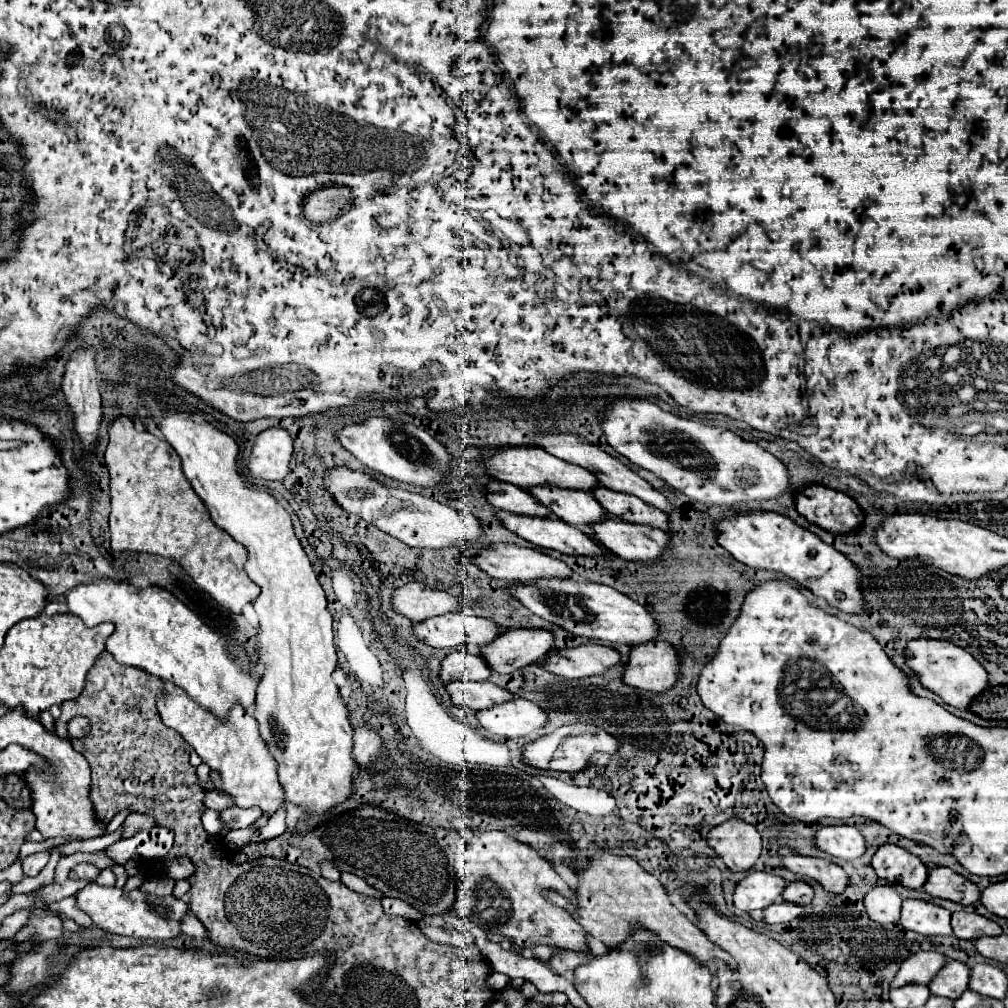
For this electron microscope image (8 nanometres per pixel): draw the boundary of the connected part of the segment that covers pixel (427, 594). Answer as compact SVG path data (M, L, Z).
M405 583L393 591L391 607L413 623L419 623L421 619L457 611L457 599L445 591L431 589L429 585Z

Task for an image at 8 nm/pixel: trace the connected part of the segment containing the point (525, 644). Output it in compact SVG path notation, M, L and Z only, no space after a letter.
M513 629L501 633L491 643L481 645L479 655L495 673L513 673L543 659L555 645L555 637L543 629Z

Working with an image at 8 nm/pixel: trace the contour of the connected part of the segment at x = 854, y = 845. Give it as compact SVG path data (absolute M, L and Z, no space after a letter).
M827 825L815 833L815 847L837 859L859 859L865 853L865 839L857 827Z

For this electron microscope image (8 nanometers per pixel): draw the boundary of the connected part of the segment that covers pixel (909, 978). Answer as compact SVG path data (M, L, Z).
M929 951L913 953L901 963L895 979L891 981L891 987L903 987L909 983L923 983L925 985L939 973L939 969L945 963L947 961L941 953L929 953Z

